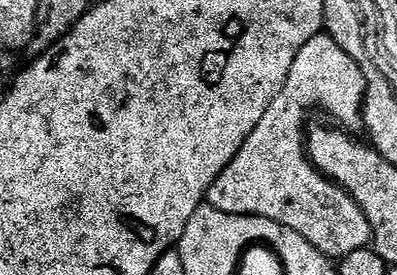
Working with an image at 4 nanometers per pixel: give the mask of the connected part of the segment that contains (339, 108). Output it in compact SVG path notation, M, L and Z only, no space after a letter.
M323 31L298 51L294 67L290 67L290 75L286 75L284 85L270 103L270 107L266 107L266 115L262 115L258 127L250 131L250 139L242 143L238 155L234 155L234 159L224 168L222 175L218 175L218 179L208 189L206 201L223 213L265 217L276 221L302 235L302 239L309 241L320 253L339 259L350 255L350 251L369 248L372 228L350 194L322 176L308 160L304 120L307 119L308 113L314 112L315 109L329 113L333 117L331 120L345 131L356 131L356 128L359 130L364 124L362 71L358 63L354 63L354 59L350 59L350 55L346 55L346 51L342 51L342 47L338 47L338 43L334 43L334 39Z

